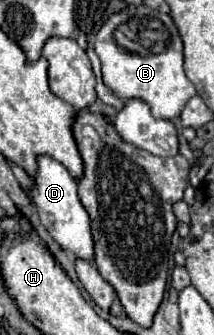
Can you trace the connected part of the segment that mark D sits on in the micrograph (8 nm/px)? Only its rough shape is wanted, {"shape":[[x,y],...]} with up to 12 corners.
{"shape":[[50,155],[28,187],[60,247],[92,259],[90,219],[78,181]]}

